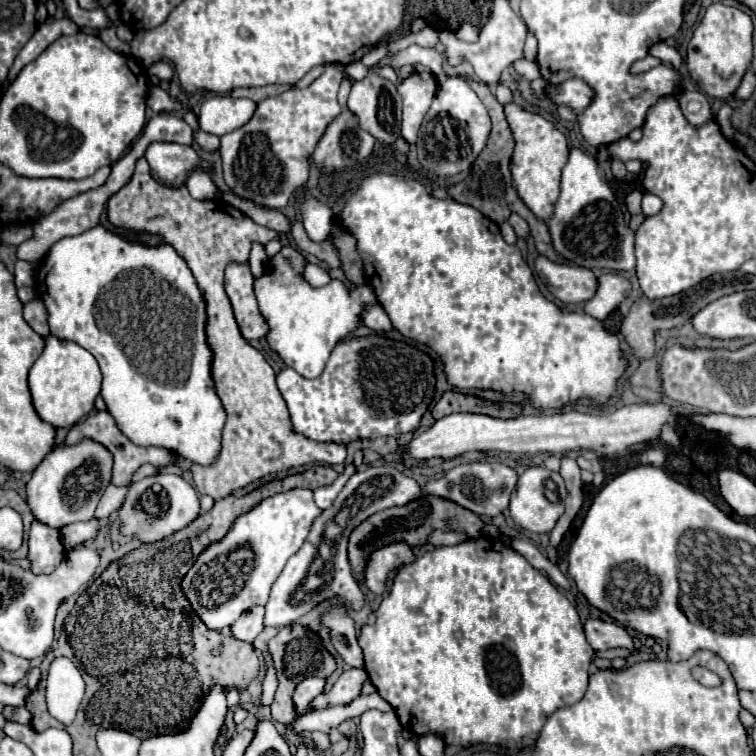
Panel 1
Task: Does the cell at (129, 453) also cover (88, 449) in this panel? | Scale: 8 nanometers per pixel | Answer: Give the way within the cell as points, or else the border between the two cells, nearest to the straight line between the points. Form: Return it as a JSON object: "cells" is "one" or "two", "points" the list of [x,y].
{"cells":"two","points":[[65,443],[74,445],[80,442],[82,438],[91,438],[106,446],[114,457],[111,483]]}

